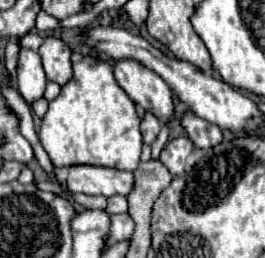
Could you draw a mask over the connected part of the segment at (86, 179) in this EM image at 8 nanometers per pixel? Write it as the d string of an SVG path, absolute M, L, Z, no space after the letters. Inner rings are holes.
M78 165L70 169L54 169L54 173L74 193L104 195L108 199L114 195L128 197L134 189L134 173L130 171Z

